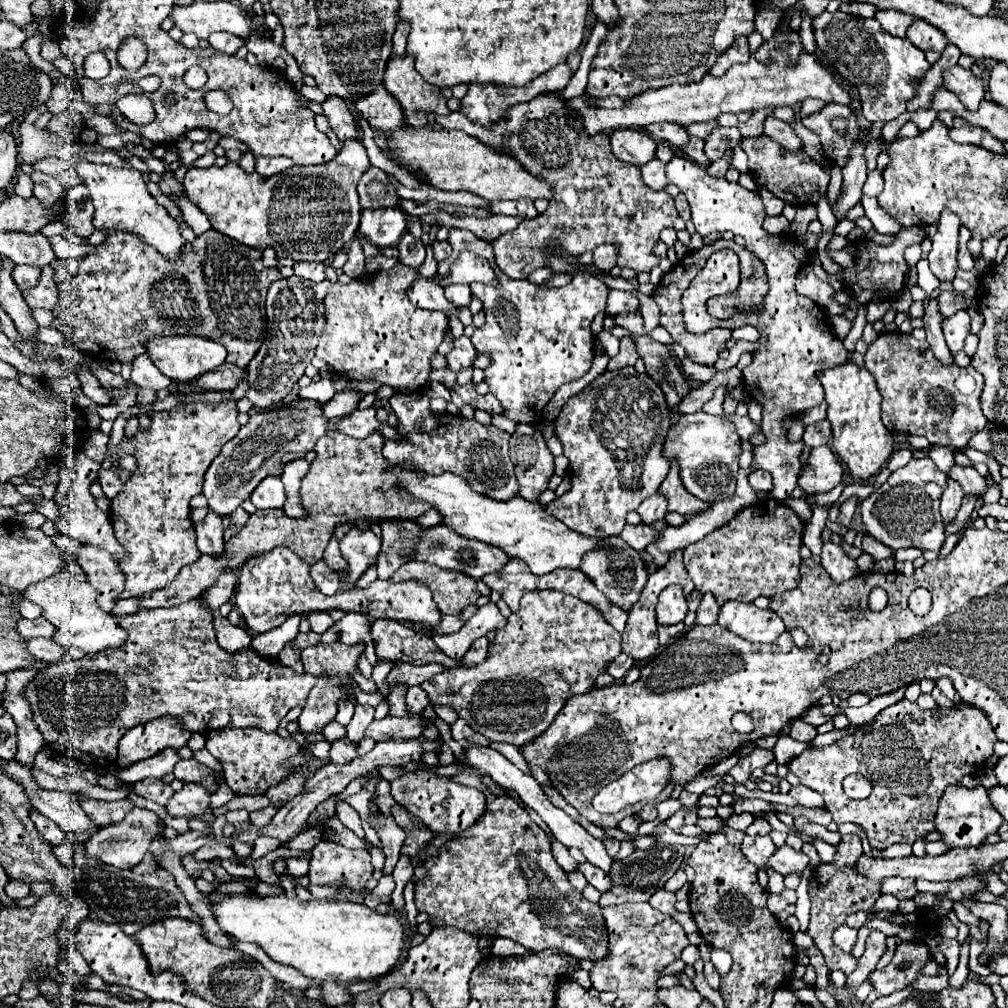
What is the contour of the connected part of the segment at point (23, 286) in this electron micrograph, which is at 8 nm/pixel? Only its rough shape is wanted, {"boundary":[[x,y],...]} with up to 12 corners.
{"boundary":[[15,266],[13,280],[19,290],[39,282],[41,268]]}

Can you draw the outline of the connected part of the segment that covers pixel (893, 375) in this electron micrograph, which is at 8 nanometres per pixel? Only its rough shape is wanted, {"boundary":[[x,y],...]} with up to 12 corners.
{"boundary":[[879,334],[865,368],[893,434],[965,448],[983,376]]}

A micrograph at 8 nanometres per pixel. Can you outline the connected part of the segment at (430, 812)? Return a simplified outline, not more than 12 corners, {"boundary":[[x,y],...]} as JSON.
{"boundary":[[429,768],[391,780],[391,796],[439,834],[485,812],[479,790]]}

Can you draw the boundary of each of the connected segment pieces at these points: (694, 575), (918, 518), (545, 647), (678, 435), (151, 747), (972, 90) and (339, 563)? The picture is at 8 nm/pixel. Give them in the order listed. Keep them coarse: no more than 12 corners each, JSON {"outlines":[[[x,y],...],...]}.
{"outlines":[[[777,500],[683,550],[717,604],[801,582],[805,522]],[[911,460],[863,500],[867,534],[939,552],[947,474]],[[535,590],[475,668],[421,688],[521,748],[591,692],[621,634]],[[705,412],[679,416],[663,456],[703,502],[735,492],[741,438]],[[175,718],[131,728],[119,740],[121,768],[165,748],[181,748],[191,732]],[[957,64],[943,78],[967,110],[985,98],[985,84]],[[335,534],[329,540],[323,560],[335,572],[347,572]]]}

